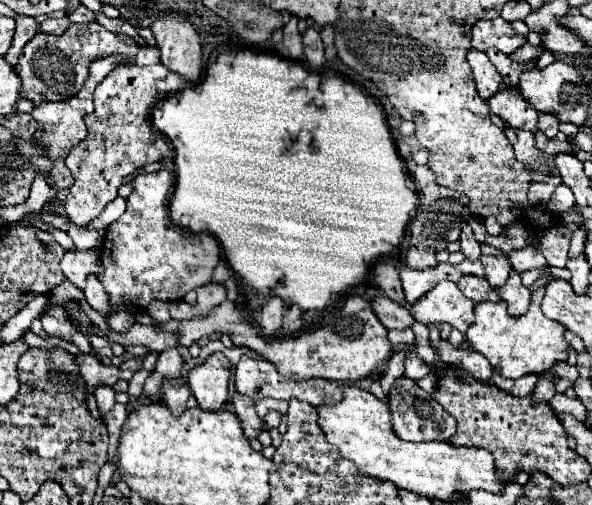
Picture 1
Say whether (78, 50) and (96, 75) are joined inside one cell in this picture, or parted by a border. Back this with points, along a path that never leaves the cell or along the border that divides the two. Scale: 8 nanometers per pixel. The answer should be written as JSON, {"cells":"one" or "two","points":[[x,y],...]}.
{"cells":"two","points":[[77,94],[82,90],[82,85],[87,81],[89,75],[89,66],[94,61],[100,60],[101,58],[121,57],[125,62]]}

